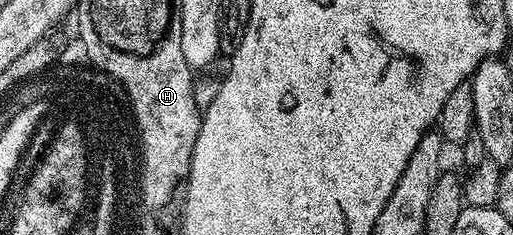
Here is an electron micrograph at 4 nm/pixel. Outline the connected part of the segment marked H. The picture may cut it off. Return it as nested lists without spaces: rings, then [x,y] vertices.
[[[82,19],[84,27],[74,27],[75,34],[84,46],[87,62],[105,75],[112,76],[124,87],[132,103],[136,127],[141,135],[150,141],[147,155],[147,179],[145,190],[148,190],[148,202],[156,210],[168,211],[172,197],[188,178],[188,166],[194,153],[194,141],[198,141],[198,129],[202,118],[202,110],[194,99],[194,70],[186,63],[182,53],[182,25],[180,19],[174,19],[168,41],[162,45],[158,53],[152,55],[150,61],[142,65],[142,61],[126,61],[120,55],[112,55],[104,51],[104,45],[96,45],[92,33],[86,29],[86,19]]]

